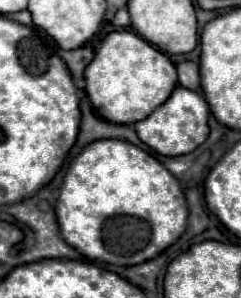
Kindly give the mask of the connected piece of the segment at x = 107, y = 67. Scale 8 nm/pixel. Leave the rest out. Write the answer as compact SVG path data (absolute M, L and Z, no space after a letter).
M132 31L110 33L96 51L92 63L86 67L84 77L88 79L86 93L96 113L102 119L120 125L132 125L146 119L178 85L178 73L172 61Z

